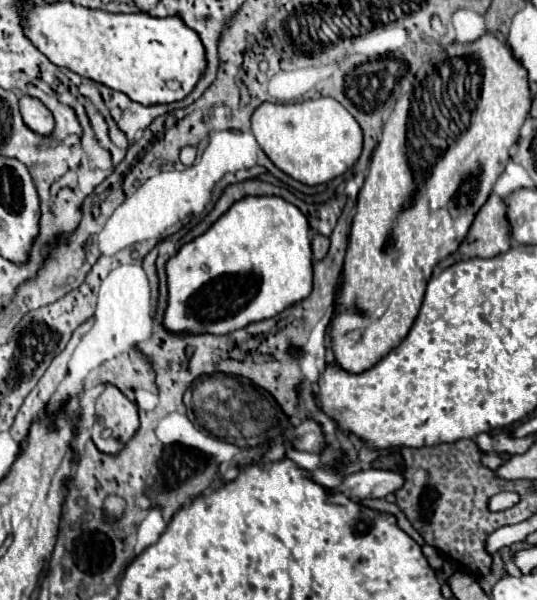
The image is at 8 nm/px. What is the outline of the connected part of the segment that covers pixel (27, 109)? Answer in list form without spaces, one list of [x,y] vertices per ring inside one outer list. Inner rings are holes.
[[[21,97],[19,105],[21,105],[23,121],[31,131],[35,131],[35,133],[39,133],[43,137],[53,135],[55,121],[53,121],[53,115],[51,115],[51,111],[47,107],[43,107],[39,101],[35,101],[31,97]]]

